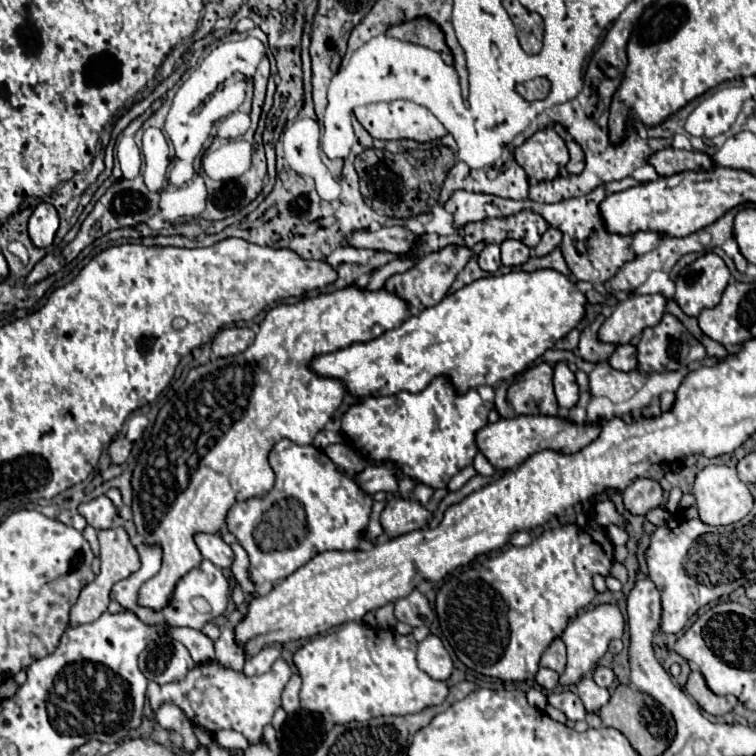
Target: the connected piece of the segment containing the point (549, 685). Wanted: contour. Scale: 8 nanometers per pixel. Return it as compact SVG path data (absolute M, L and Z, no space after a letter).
M540 668L536 674L536 682L544 688L544 690L552 690L558 686L558 672L550 670L550 668Z

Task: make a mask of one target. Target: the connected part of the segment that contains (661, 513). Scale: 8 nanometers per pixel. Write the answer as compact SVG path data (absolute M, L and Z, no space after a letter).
M654 508L654 510L650 510L650 512L646 514L646 520L656 526L665 524L668 518L670 518L670 514L668 514L664 508Z

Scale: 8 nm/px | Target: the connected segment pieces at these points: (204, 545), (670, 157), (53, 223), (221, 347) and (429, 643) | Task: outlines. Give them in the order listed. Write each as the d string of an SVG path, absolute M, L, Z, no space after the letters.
M194 534L194 542L204 558L208 558L218 568L228 568L230 560L234 558L230 546L218 534Z
M664 148L650 156L650 164L660 176L672 176L686 170L712 170L714 160L698 150L674 150Z
M38 204L28 220L28 234L34 246L46 248L52 244L58 230L58 212L52 204Z
M224 328L216 334L212 342L212 352L216 356L232 356L244 352L254 340L254 332L250 328Z
M428 634L418 644L418 666L426 674L430 674L434 680L448 680L450 678L452 658L438 636Z

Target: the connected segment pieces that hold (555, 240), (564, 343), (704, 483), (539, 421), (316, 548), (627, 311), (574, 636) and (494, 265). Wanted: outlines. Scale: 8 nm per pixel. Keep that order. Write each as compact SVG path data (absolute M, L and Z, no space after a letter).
M548 228L544 234L542 234L542 240L540 244L534 248L534 256L546 256L548 252L552 252L558 244L562 242L562 232L558 228Z
M574 328L568 336L564 336L562 340L558 340L554 347L558 350L570 350L570 352L574 352L576 346L578 346L579 337L580 332L578 332L578 329Z
M712 464L702 468L696 474L696 482L694 482L694 498L698 504L698 512L700 512L700 520L710 524L710 526L726 526L726 524L734 524L738 520L742 520L742 516L746 516L752 510L752 494L748 492L748 486L738 478L736 468L730 466L720 466L720 464Z
M516 416L516 418L500 418L494 424L488 424L486 428L480 428L476 432L476 444L480 452L486 456L486 460L496 468L496 470L506 470L506 468L516 468L526 460L528 456L536 454L538 448L546 450L560 450L560 452L578 452L584 446L588 446L596 436L600 428L596 422L586 422L582 426L570 424L564 418L552 418L552 416Z
M282 438L272 446L268 462L276 474L274 488L262 498L248 498L244 502L236 502L226 514L228 530L234 534L236 542L248 552L250 580L256 588L276 584L324 550L358 550L360 542L364 540L364 530L372 510L372 498L366 496L346 472L338 470L334 462L324 454L324 450L318 450L314 446L298 446L292 440Z
M662 294L632 296L622 300L614 312L602 322L598 330L600 342L628 344L630 338L640 336L644 328L658 324L666 312L666 298Z
M600 604L592 610L578 614L566 626L566 632L562 634L562 640L568 648L568 662L566 662L566 670L560 674L560 686L576 684L584 674L592 672L596 668L596 662L608 650L610 640L622 638L622 634L624 634L624 616L622 616L622 610L618 604Z
M488 244L480 254L478 254L478 264L486 272L496 272L500 268L500 246L498 244Z

